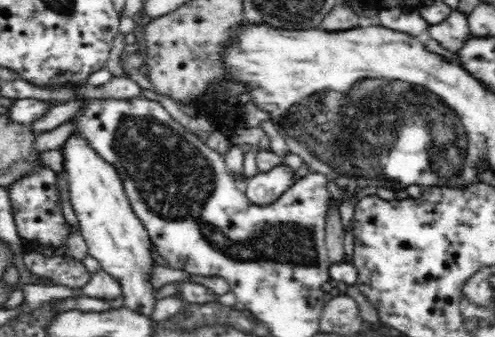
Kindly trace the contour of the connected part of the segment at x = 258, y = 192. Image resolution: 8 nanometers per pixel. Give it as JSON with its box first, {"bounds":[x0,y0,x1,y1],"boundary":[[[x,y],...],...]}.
{"bounds":[242,164,296,205],"boundary":[[[281,164],[268,172],[259,172],[247,178],[242,190],[253,204],[268,205],[273,204],[296,181],[293,170]]]}

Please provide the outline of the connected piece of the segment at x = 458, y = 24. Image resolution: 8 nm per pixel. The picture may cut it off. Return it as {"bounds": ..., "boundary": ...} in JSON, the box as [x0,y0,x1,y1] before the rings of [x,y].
{"bounds":[429,9,471,53],"boundary":[[[457,9],[450,12],[440,24],[430,25],[429,33],[430,38],[443,46],[443,50],[455,53],[464,46],[464,40],[471,36],[467,15]]]}

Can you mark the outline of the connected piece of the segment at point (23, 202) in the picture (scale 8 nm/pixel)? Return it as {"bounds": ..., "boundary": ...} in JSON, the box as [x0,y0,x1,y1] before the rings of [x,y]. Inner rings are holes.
{"bounds":[7,164,70,249],"boundary":[[[40,164],[38,168],[34,166],[28,174],[22,174],[17,181],[7,187],[11,201],[8,214],[16,224],[18,236],[24,242],[38,242],[42,246],[54,246],[58,249],[66,247],[66,242],[70,238],[70,224],[62,218],[61,200],[58,200],[61,194],[58,194],[58,185],[54,170]]]}

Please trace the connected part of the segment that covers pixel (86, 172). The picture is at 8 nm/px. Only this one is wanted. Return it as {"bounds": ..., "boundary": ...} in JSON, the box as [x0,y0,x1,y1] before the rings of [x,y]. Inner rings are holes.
{"bounds":[60,136,157,316],"boundary":[[[72,136],[60,150],[68,174],[71,205],[89,255],[100,263],[104,272],[120,283],[124,307],[150,316],[157,302],[157,290],[152,287],[150,279],[155,264],[153,244],[144,223],[132,209],[120,175],[112,164],[106,163],[82,138]]]}

